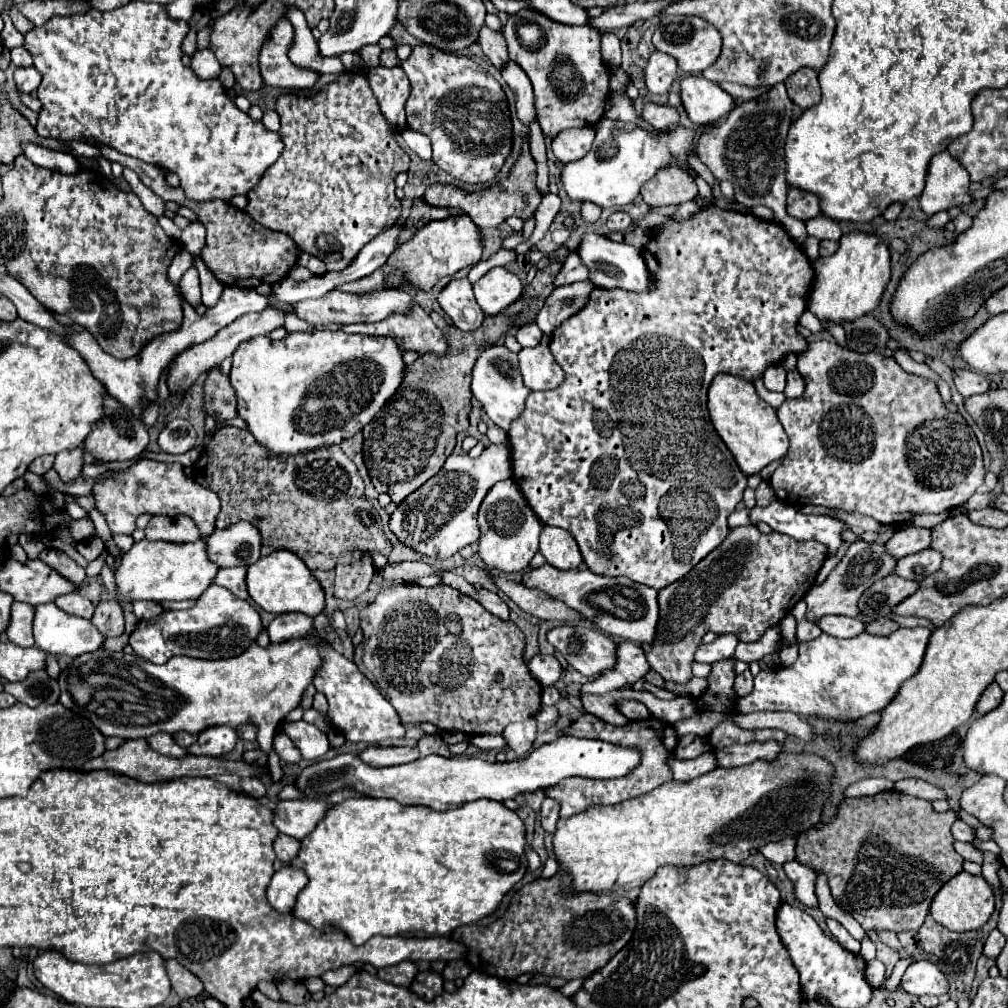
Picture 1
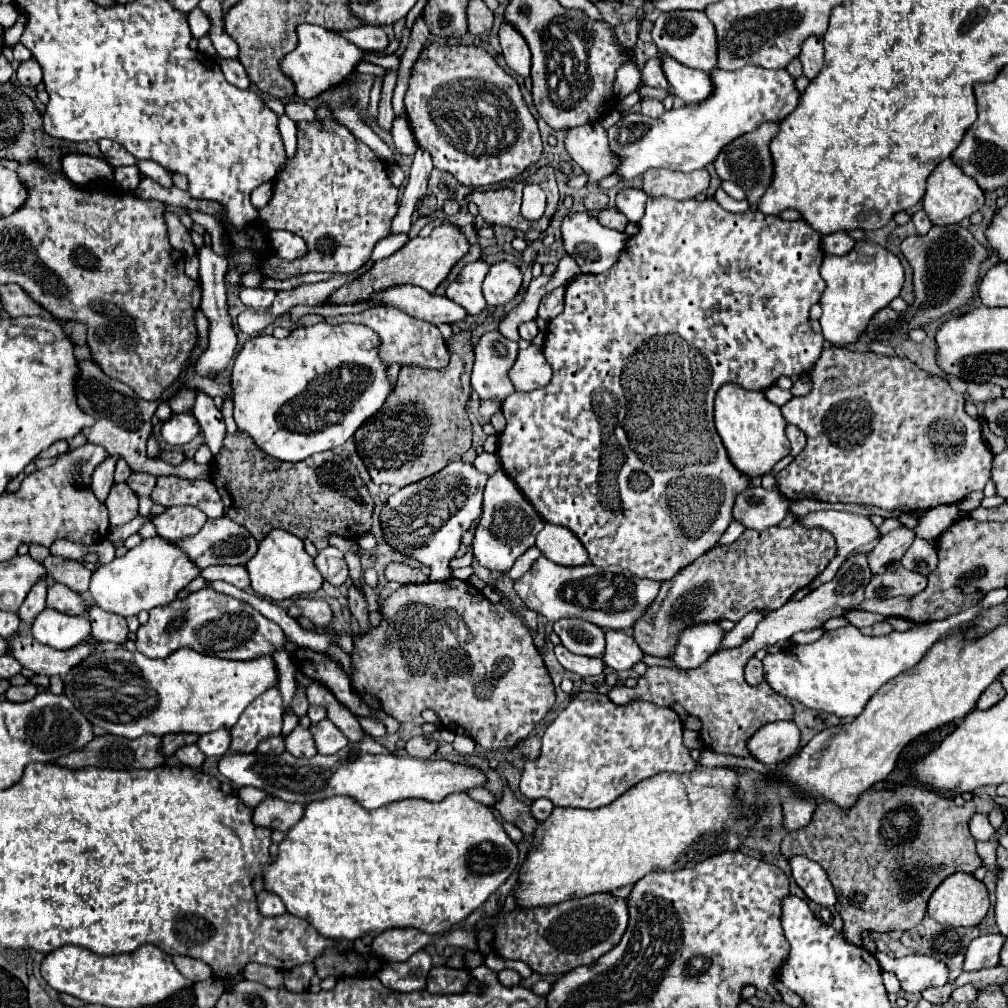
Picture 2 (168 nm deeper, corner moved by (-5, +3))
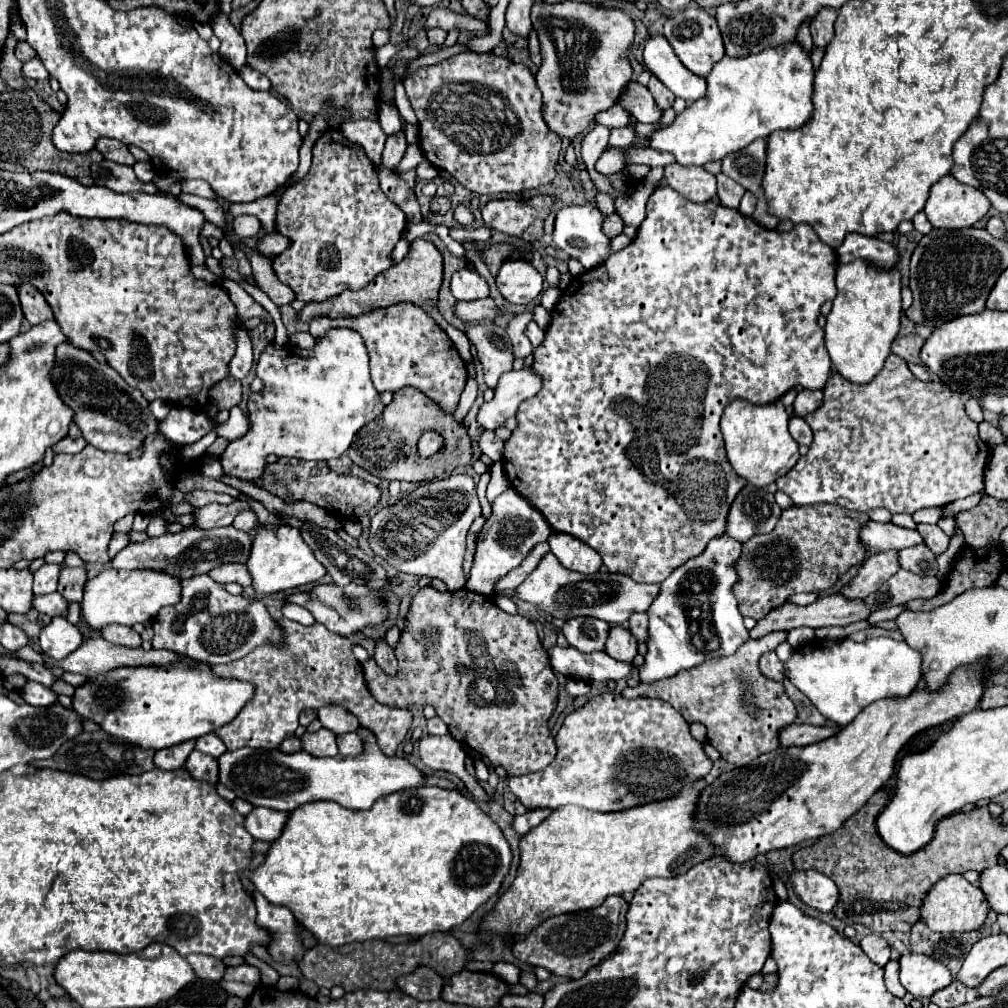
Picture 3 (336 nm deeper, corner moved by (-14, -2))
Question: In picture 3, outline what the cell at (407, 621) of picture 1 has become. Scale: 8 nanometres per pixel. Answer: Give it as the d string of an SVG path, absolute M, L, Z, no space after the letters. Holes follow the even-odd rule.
M424 587L416 593L406 615L406 627L396 647L396 659L396 677L388 677L380 671L374 659L362 663L366 685L378 701L396 707L410 707L414 703L422 707L432 705L438 717L448 725L454 739L488 757L494 767L502 765L510 777L540 771L554 759L556 745L546 723L556 709L560 683L530 619L522 615L508 615L488 597L468 589L440 593L432 587ZM482 653L488 653L492 663L480 661Z

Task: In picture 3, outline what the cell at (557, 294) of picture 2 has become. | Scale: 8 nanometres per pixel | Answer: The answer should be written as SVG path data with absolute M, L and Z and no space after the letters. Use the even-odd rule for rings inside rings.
M550 287L550 289L546 289L546 291L542 293L542 299L540 299L540 301L542 301L542 305L544 305L548 311L552 311L552 309L554 309L554 305L558 303L558 299L560 299L560 293L562 293L560 289L552 289L552 287Z

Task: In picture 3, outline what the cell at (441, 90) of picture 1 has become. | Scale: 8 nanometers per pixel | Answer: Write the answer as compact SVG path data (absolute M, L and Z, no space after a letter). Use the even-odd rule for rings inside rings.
M460 53L454 57L448 57L444 61L440 61L438 65L430 65L430 67L420 67L418 71L414 71L412 75L402 79L402 85L406 89L408 101L418 117L418 129L420 129L420 147L424 149L424 157L438 169L448 171L460 185L464 185L468 191L481 195L496 195L496 193L518 193L518 191L526 191L526 189L538 189L540 185L548 185L552 183L552 179L556 177L556 163L558 163L558 155L560 155L560 143L562 139L548 131L544 119L542 119L542 93L536 85L534 75L530 73L530 69L522 63L514 63L506 57L494 55L494 53Z

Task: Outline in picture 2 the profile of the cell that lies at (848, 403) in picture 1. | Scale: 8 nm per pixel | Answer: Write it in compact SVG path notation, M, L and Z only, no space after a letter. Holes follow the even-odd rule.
M839 346L825 348L821 352L819 360L809 370L809 376L811 376L811 382L813 382L811 392L807 396L791 398L781 408L785 422L795 424L807 436L805 450L799 456L795 456L795 460L775 476L779 492L783 492L783 496L787 496L791 502L811 498L811 500L823 500L823 502L871 504L871 506L877 506L877 508L883 508L883 510L899 510L899 512L913 514L917 510L929 510L929 508L935 508L935 506L941 506L941 504L957 504L969 492L983 490L987 480L991 478L993 454L985 446L985 442L981 440L981 426L975 418L971 418L965 412L965 396L953 392L945 378L933 376L933 374L925 372L923 368L919 368L915 362L901 358L901 356L885 356L885 354L873 354L873 352L851 352L851 350L845 350L845 348L839 348Z

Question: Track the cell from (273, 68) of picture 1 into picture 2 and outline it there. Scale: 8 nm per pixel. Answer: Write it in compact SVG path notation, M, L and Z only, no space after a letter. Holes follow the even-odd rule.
M303 24L303 42L299 42L299 46L291 54L287 54L279 64L281 64L281 72L287 78L291 78L295 86L295 94L299 98L315 98L333 84L345 80L345 76L351 74L355 64L361 60L361 54L363 50L359 50L355 44L347 42L345 38L337 36L335 32L327 28Z

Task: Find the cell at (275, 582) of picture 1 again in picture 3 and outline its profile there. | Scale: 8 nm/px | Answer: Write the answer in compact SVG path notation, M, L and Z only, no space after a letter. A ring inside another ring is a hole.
M280 525L276 529L258 527L252 537L252 555L248 557L246 567L252 577L252 587L256 589L256 593L262 593L262 595L316 583L326 573L324 565L320 565L312 549L300 537L300 531L290 525Z

